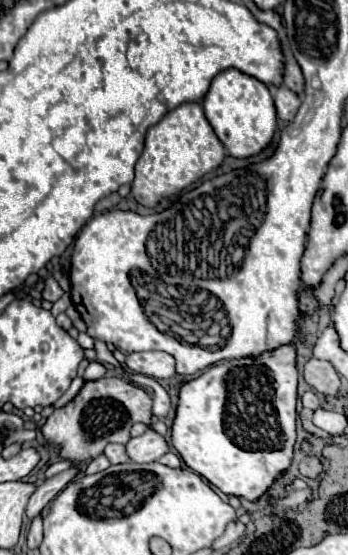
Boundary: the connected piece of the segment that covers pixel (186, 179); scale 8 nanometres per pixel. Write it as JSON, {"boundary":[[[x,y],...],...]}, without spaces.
{"boundary":[[[185,104],[171,110],[159,124],[151,126],[145,136],[145,150],[135,166],[135,180],[131,186],[133,198],[145,208],[157,208],[161,200],[177,196],[205,174],[217,170],[225,158],[225,148],[215,136],[199,104]]]}

